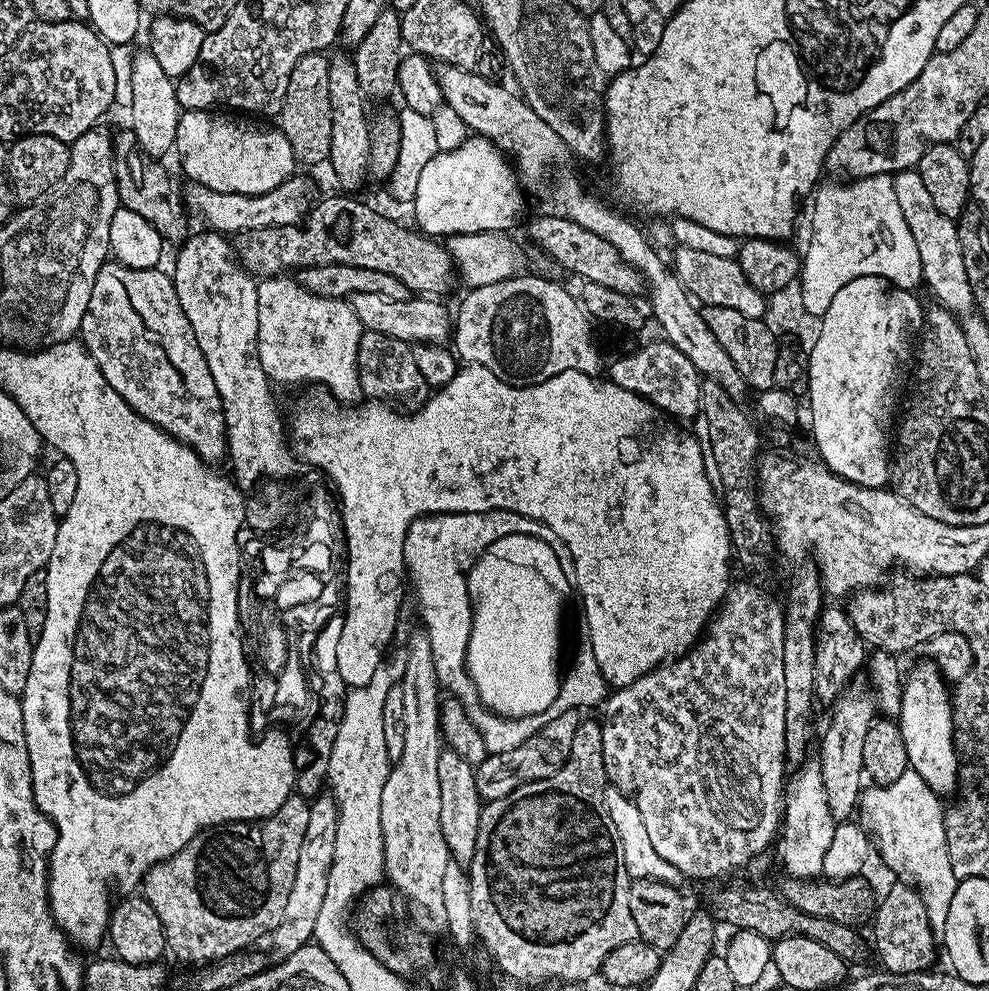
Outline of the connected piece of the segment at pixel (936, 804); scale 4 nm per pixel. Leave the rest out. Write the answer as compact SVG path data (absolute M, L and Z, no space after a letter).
M908 768L898 781L887 785L869 785L861 791L858 808L869 822L873 839L878 840L878 850L883 862L896 874L902 874L920 889L926 906L927 921L932 933L942 938L950 901L957 892L959 880L951 869L947 853L945 809L940 804L939 793L930 790L920 774Z

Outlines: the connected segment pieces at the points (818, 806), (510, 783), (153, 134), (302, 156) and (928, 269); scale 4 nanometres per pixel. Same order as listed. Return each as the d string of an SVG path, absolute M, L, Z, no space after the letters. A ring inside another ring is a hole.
M819 763L807 764L803 765L805 768L793 780L791 777L787 781L786 795L782 800L782 827L778 832L780 860L785 868L783 871L802 880L811 880L821 875L826 849L830 846L830 838L834 838L834 830L838 823L827 805Z
M570 709L558 718L549 722L534 734L522 742L522 746L513 748L509 753L494 753L476 768L476 785L480 791L481 801L497 800L506 798L518 786L538 782L542 778L550 778L550 774L558 774L562 766L570 758L570 746L574 742L574 734L578 730L581 713Z
M150 50L137 51L133 55L131 70L130 130L136 143L144 153L156 159L163 159L175 149L177 122L182 111L177 102L175 81L166 74Z
M311 52L290 70L290 82L286 86L286 98L278 114L278 131L290 142L290 150L297 161L304 164L321 164L330 154L330 70L329 57L324 52Z
M919 171L895 173L898 206L902 206L902 218L906 218L906 226L910 226L910 234L914 234L914 242L918 245L918 258L922 266L922 280L937 296L939 303L957 314L968 314L973 311L970 281L966 278L966 265L962 263L962 246L958 243L958 230L953 217L942 214L934 207L930 193L922 182Z

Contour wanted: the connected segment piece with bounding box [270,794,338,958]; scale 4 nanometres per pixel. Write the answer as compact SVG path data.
M321 794L310 803L310 819L306 834L302 834L302 847L298 849L298 866L294 870L294 886L290 886L290 898L286 898L286 910L282 922L270 934L272 948L277 957L294 954L303 944L314 937L314 925L322 898L326 898L326 878L330 878L330 866L334 862L334 838L338 836L338 810L336 799L331 794Z

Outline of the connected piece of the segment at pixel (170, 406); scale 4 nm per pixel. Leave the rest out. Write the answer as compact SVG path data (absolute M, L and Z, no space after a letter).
M105 262L98 270L98 278L90 294L90 306L82 318L78 336L84 345L84 351L91 354L94 362L98 362L98 370L102 370L106 382L118 390L121 398L139 416L182 441L187 448L195 450L205 464L216 466L220 459L225 459L228 451L218 386L214 386L214 378L210 378L210 366L206 366L202 350L198 350L198 338L194 338L194 330L190 330L186 314L182 314L172 277L162 269L163 267L157 266L134 270L124 264Z

